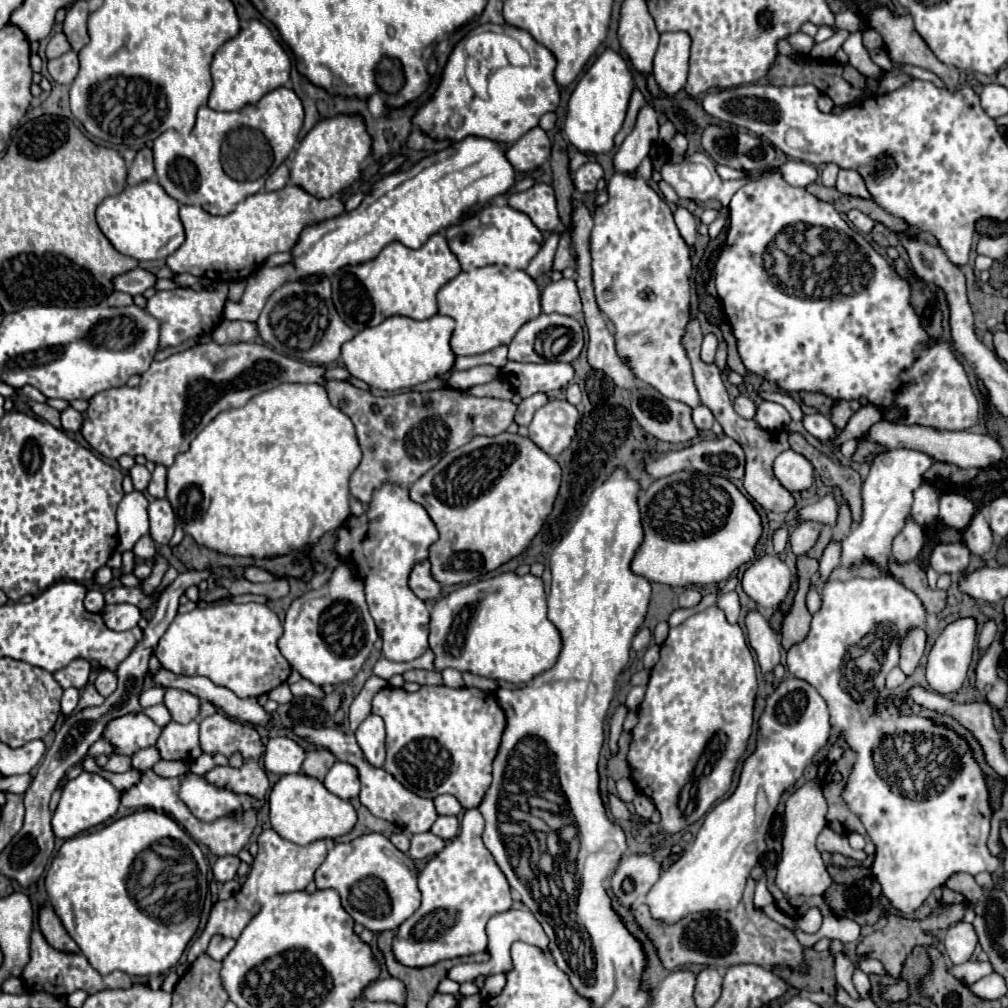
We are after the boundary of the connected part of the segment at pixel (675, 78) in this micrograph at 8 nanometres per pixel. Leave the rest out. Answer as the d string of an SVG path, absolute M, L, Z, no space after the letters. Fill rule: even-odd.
M685 31L661 33L659 47L653 59L653 77L669 97L677 95L685 87L689 45L691 39Z

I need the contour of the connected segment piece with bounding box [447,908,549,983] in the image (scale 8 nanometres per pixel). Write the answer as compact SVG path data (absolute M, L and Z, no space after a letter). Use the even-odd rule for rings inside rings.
M526 908L509 909L501 915L495 915L489 923L487 923L487 935L489 935L489 945L487 951L491 953L491 959L487 963L461 963L454 966L448 973L448 978L458 983L473 981L477 975L493 975L493 973L507 973L511 967L511 957L509 957L509 947L513 941L527 941L529 945L535 945L539 949L543 949L547 953L547 935L541 931L541 925L537 923L537 919L533 917L531 911Z

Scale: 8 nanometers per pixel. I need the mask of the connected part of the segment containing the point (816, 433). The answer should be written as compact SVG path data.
M813 413L813 415L805 415L803 417L803 427L807 433L811 433L815 439L819 441L827 441L829 437L835 435L835 427L829 421L829 417L821 415L821 413Z

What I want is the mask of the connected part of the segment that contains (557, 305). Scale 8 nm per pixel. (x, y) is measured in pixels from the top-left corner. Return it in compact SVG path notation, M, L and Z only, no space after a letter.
M573 279L551 281L541 295L541 307L545 313L561 313L569 317L579 315L581 299L579 299L575 281Z

